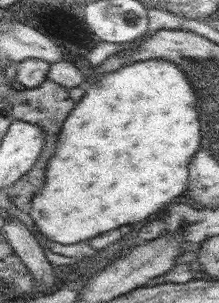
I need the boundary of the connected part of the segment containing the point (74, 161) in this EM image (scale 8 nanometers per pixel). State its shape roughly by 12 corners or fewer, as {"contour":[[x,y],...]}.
{"contour":[[182,69],[95,78],[29,216],[88,242],[183,194],[201,142]]}

